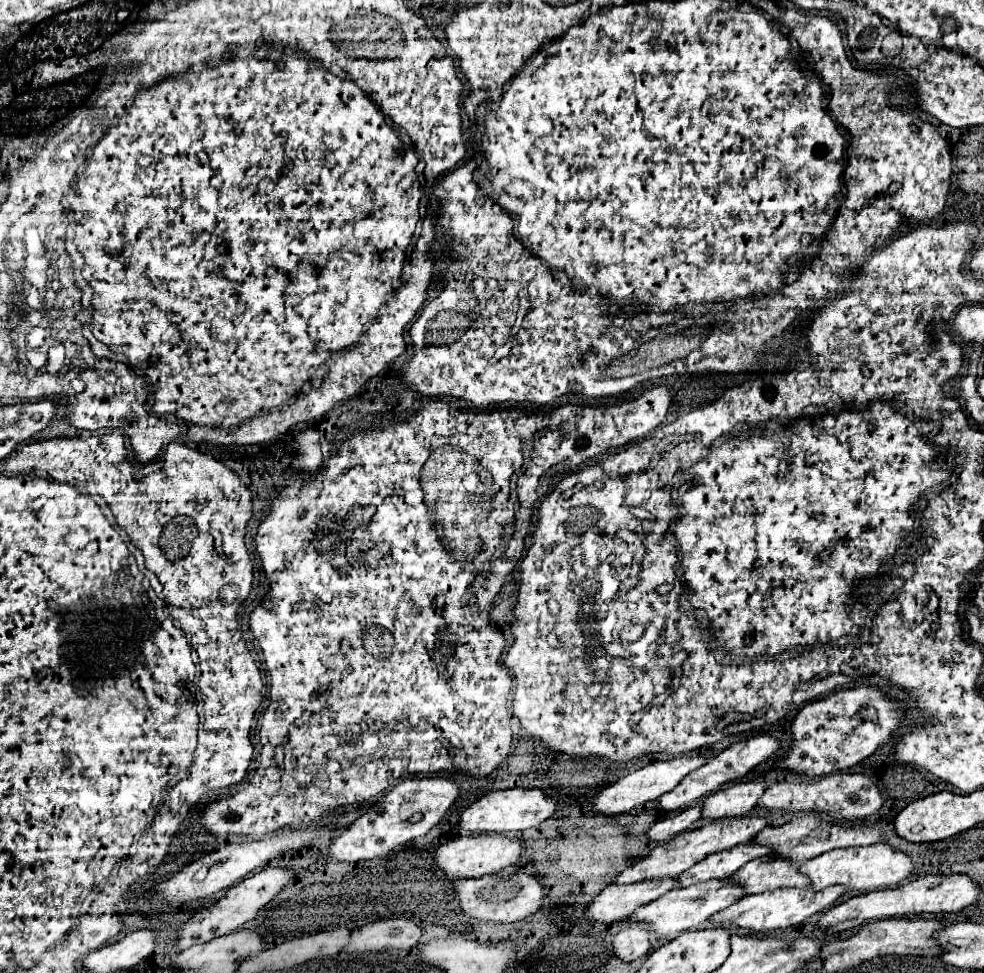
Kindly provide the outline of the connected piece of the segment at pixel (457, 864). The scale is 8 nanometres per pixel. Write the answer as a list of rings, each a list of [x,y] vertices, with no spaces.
[[[479,833],[473,837],[457,837],[445,845],[439,845],[435,851],[435,861],[441,867],[441,871],[445,871],[451,877],[477,879],[477,877],[493,875],[507,867],[513,867],[521,859],[523,849],[525,849],[525,845],[519,839],[509,839],[509,837],[497,835],[497,833]]]

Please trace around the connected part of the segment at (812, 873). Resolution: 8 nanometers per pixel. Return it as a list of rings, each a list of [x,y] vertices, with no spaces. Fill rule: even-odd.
[[[877,843],[877,845],[867,845],[867,847],[849,847],[849,849],[833,849],[829,853],[823,853],[819,857],[813,857],[805,863],[801,863],[801,871],[811,879],[813,891],[821,891],[833,883],[847,885],[851,891],[867,893],[867,891],[877,891],[885,889],[891,885],[901,883],[907,879],[913,871],[913,859],[909,853],[897,851],[887,843]]]

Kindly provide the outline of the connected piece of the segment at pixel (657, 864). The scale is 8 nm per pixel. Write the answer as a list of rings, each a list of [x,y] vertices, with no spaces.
[[[745,815],[739,819],[733,819],[729,823],[707,823],[699,829],[693,831],[685,831],[677,837],[673,837],[669,843],[661,843],[657,845],[645,859],[641,859],[639,863],[635,863],[633,867],[625,869],[615,883],[633,883],[633,881],[643,881],[643,879],[659,879],[659,877],[667,877],[667,875],[679,875],[683,871],[687,871],[689,867],[693,867],[695,863],[699,863],[701,859],[705,859],[711,853],[719,853],[725,849],[731,849],[739,843],[745,843],[749,839],[753,839],[757,835],[757,831],[767,827],[767,819],[763,815]]]

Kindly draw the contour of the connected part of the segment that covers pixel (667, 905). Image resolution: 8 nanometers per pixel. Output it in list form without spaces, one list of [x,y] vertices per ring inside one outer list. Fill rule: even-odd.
[[[729,877],[725,879],[709,879],[705,883],[697,883],[697,885],[689,885],[689,887],[677,887],[673,891],[669,891],[667,895],[639,907],[629,919],[635,921],[645,921],[651,925],[651,929],[657,933],[657,937],[661,939],[673,939],[679,933],[685,931],[693,931],[697,927],[701,927],[711,915],[715,915],[717,911],[737,903],[739,899],[743,899],[741,895],[741,887],[733,887],[733,883],[729,883]]]

